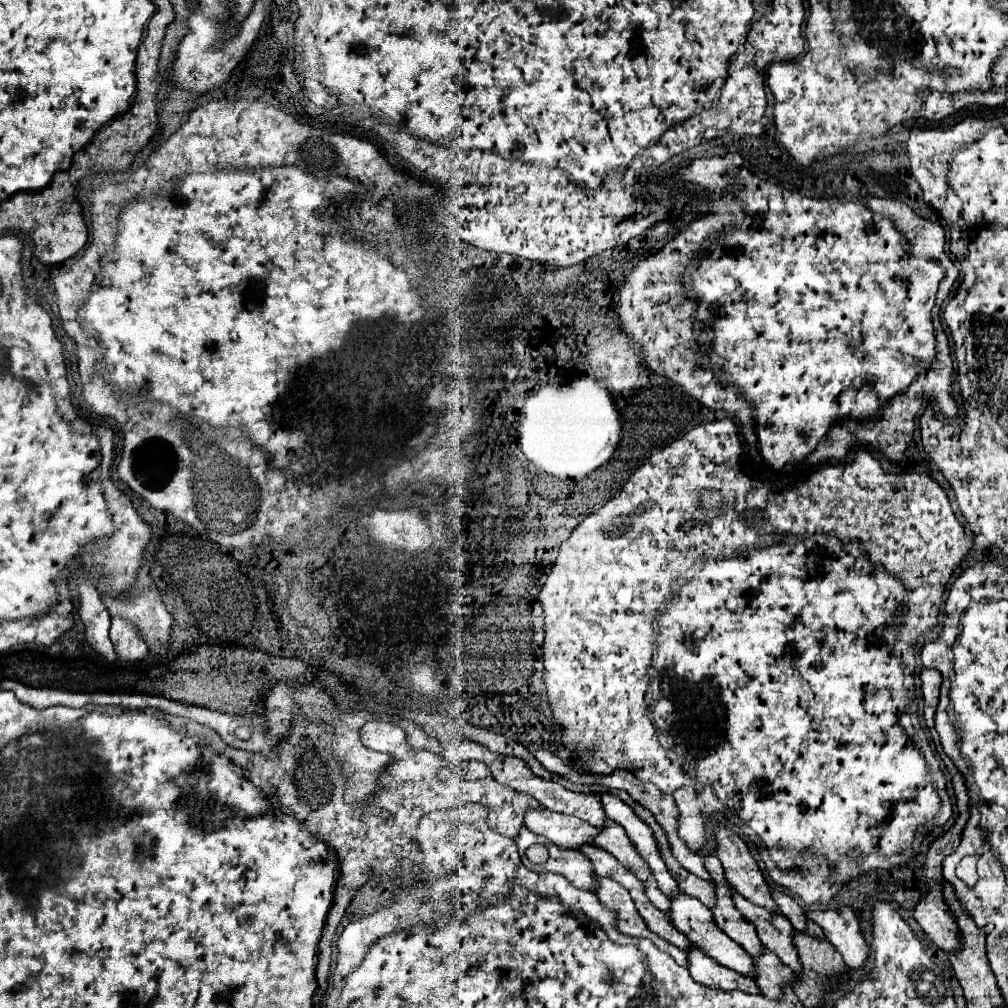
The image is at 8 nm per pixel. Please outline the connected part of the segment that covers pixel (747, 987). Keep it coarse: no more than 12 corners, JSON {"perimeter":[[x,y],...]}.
{"perimeter":[[690,947],[688,971],[704,987],[760,993],[750,977]]}

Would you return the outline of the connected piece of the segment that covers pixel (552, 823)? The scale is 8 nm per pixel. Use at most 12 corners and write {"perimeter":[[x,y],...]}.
{"perimeter":[[554,811],[528,813],[526,827],[554,845],[580,851],[598,829]]}

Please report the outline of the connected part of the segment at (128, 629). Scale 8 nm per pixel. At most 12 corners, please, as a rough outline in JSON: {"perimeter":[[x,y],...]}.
{"perimeter":[[112,619],[110,639],[120,661],[142,661],[148,647],[128,621]]}

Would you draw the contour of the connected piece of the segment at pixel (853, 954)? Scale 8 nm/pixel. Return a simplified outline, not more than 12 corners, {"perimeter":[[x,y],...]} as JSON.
{"perimeter":[[850,907],[814,911],[844,963],[862,969],[870,947]]}

